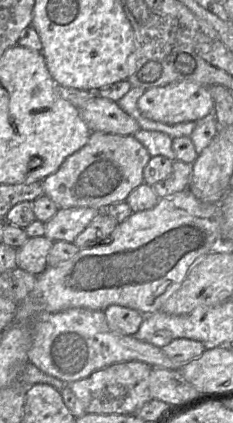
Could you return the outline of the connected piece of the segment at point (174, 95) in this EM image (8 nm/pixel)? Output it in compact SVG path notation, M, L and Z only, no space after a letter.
M175 82L145 90L137 104L146 118L169 125L197 122L214 111L208 86L193 82Z

